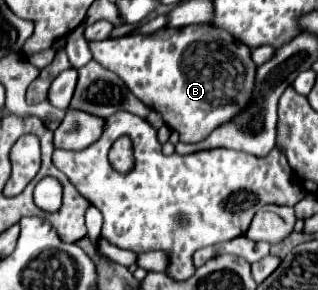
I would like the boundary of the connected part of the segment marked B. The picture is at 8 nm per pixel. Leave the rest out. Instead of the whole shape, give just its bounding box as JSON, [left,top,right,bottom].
[88,25,256,143]

